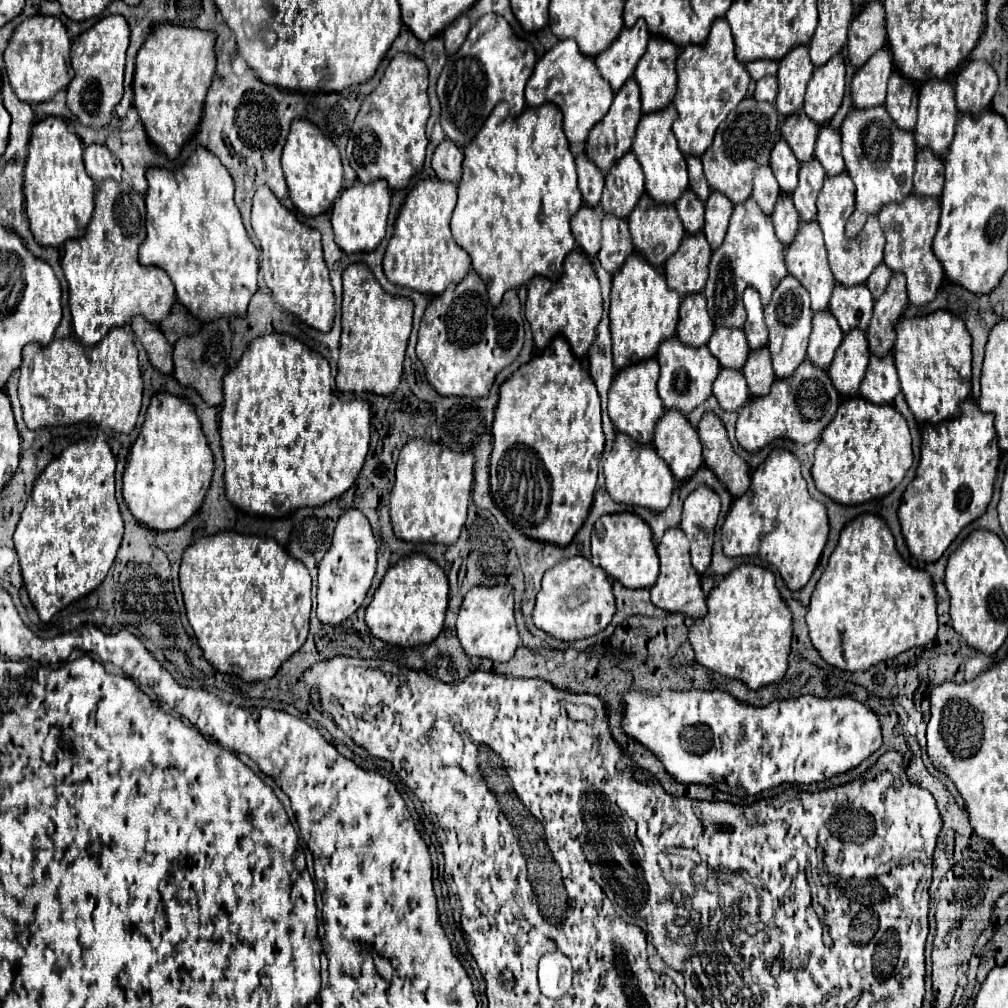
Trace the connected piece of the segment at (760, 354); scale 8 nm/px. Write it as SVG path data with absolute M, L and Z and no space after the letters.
M756 348L750 352L748 362L742 368L746 380L748 380L748 390L752 396L764 396L770 392L772 382L776 380L776 374L772 370L772 358L768 348Z

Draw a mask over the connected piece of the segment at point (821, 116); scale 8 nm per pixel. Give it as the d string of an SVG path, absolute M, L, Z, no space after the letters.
M842 54L832 56L824 66L816 68L806 88L804 112L816 122L826 124L842 104L846 88L846 62Z

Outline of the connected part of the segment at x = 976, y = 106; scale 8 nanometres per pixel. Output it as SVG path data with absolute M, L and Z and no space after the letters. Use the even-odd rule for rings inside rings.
M972 60L956 76L956 106L978 116L990 106L998 88L998 76L986 60Z

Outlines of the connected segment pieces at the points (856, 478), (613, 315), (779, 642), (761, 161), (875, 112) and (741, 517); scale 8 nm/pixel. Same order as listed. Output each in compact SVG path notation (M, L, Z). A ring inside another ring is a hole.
M854 396L840 404L832 424L824 428L814 454L812 478L818 492L838 504L852 506L892 492L910 466L912 438L902 414L892 404L872 404Z
M632 252L624 262L624 268L612 278L610 292L610 332L614 348L614 366L624 368L636 364L636 360L648 360L656 354L660 340L676 334L680 294L672 292L666 284L666 276L660 268L652 268L640 252Z
M754 564L734 568L708 594L708 614L692 624L688 640L698 664L742 680L752 690L780 682L788 668L792 614L776 590L774 574Z
M744 98L726 116L724 124L720 124L708 152L700 156L708 186L716 192L726 194L732 200L732 204L746 202L752 194L752 174L758 166L768 164L772 144L778 140L778 136L780 136L780 130L778 130L776 108L772 104L764 104L754 98Z
M884 106L874 108L850 108L840 126L842 136L842 152L846 162L846 172L856 184L856 208L848 220L846 236L856 238L866 222L866 216L878 214L882 204L900 202L912 192L912 174L914 164L912 156L916 156L916 144L912 154L912 134L900 130Z
M778 448L752 474L748 492L732 502L720 534L726 556L758 556L780 572L790 590L800 590L810 580L826 546L828 516L824 504L808 494L798 458Z

